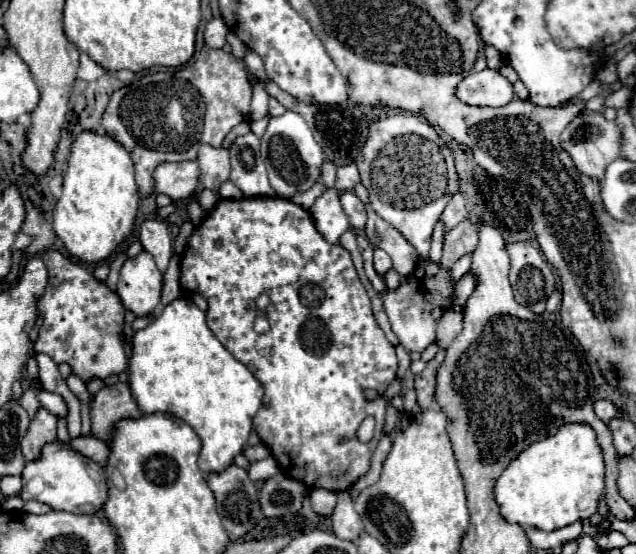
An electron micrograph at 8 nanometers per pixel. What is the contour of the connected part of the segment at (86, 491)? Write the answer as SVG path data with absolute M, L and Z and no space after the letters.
M58 440L42 448L40 460L28 462L24 466L22 484L22 500L36 500L48 504L54 510L70 514L96 514L104 508L104 502L108 500L106 472L96 462L82 456L80 452L74 452L70 446Z

